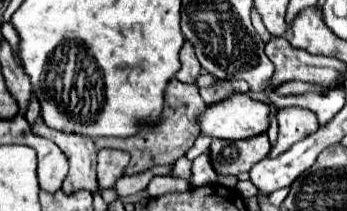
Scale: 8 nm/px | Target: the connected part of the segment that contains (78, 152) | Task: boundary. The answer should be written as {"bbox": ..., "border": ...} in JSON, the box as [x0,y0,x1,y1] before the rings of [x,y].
{"bbox":[33,119,99,195],"border":[[[37,119],[33,133],[45,139],[51,139],[69,161],[69,175],[63,183],[63,191],[67,195],[75,191],[99,193],[95,163],[97,163],[97,147],[93,139],[83,139],[83,135],[63,135],[61,131],[51,131],[43,127],[43,121]]]}

